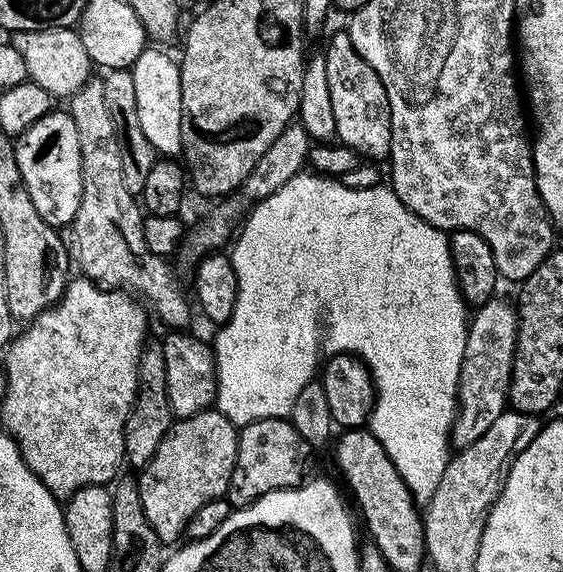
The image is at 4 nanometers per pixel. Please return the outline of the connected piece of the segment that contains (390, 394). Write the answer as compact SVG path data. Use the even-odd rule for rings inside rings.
M307 174L294 175L288 183L281 185L281 189L277 189L277 193L258 200L252 206L255 208L252 211L250 208L246 212L234 236L229 254L237 277L237 301L229 321L216 330L219 332L216 333L215 339L213 338L215 376L219 379L214 406L222 415L229 417L229 421L239 429L258 419L281 419L290 416L297 395L316 376L321 363L319 338L323 335L323 343L328 347L328 352L353 355L367 366L371 380L375 382L375 403L371 406L369 429L377 437L377 441L381 441L385 453L389 455L389 461L397 467L401 481L405 481L416 504L425 505L429 497L433 497L437 490L437 481L441 481L441 473L445 473L447 468L451 426L455 420L455 409L459 405L461 357L465 353L465 337L469 322L469 307L459 292L459 282L455 280L455 262L451 260L448 236L413 214L395 196L394 190L386 186L346 187L338 178L328 177L326 174Z

